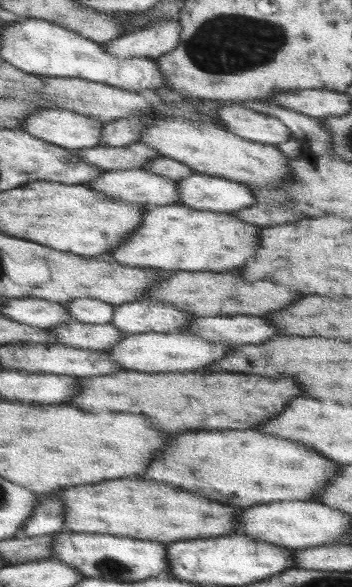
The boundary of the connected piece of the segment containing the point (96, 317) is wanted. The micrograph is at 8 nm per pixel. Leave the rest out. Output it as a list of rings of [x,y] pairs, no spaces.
[[[89,297],[74,299],[63,305],[67,307],[71,319],[89,324],[109,323],[116,308],[116,305],[110,305],[104,300]]]

